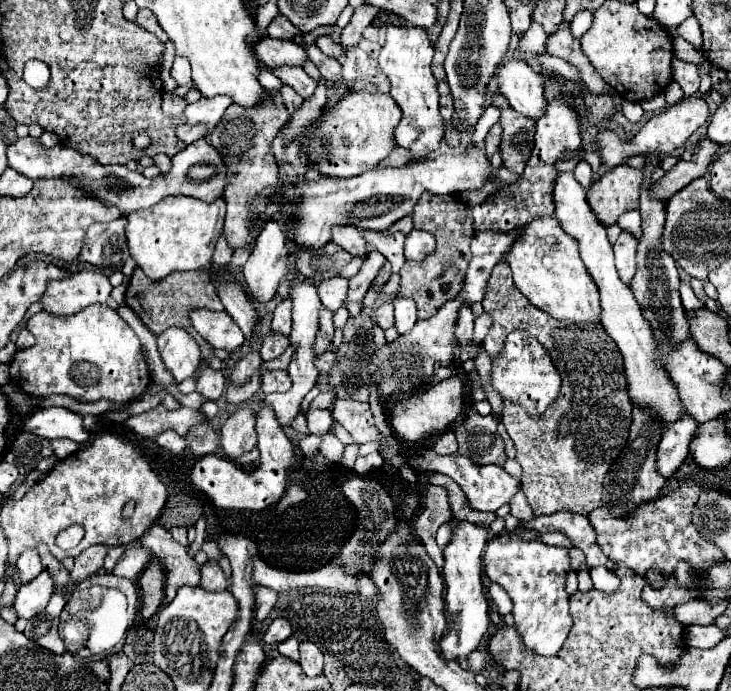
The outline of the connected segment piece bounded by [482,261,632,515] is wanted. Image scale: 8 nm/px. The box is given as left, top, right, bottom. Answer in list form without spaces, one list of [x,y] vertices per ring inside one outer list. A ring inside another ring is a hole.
[[[504,261],[492,269],[482,305],[492,317],[492,327],[482,343],[490,357],[498,355],[510,331],[528,329],[548,349],[562,375],[562,395],[542,419],[530,419],[522,407],[504,403],[502,423],[516,445],[516,461],[522,465],[522,491],[534,515],[556,511],[588,515],[602,505],[602,479],[626,445],[632,421],[632,403],[616,343],[604,333],[602,325],[556,321],[546,311],[534,309],[514,285],[512,271]]]

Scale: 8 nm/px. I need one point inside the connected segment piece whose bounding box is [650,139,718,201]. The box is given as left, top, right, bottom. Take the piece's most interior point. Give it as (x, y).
(675, 180)

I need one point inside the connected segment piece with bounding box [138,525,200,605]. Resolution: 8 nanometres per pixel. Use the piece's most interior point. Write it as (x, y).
(181, 569)

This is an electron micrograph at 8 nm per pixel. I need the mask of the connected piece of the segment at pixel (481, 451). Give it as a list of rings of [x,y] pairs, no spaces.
[[[468,407],[468,415],[464,423],[454,427],[454,435],[458,439],[458,455],[470,457],[476,465],[504,465],[506,453],[502,445],[502,437],[496,431],[498,419],[494,415],[480,415],[474,407]]]

